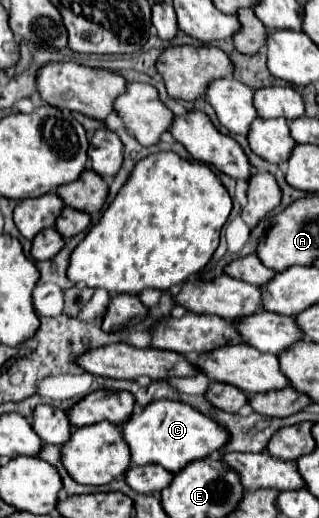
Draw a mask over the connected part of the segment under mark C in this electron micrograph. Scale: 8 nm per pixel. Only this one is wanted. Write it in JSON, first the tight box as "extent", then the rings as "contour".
{"extent":[122,401,228,473],"contour":[[[156,401],[146,405],[122,425],[122,433],[132,453],[132,465],[162,465],[170,473],[182,471],[182,467],[192,461],[206,459],[228,443],[228,431],[224,431],[220,423],[180,401]]]}

